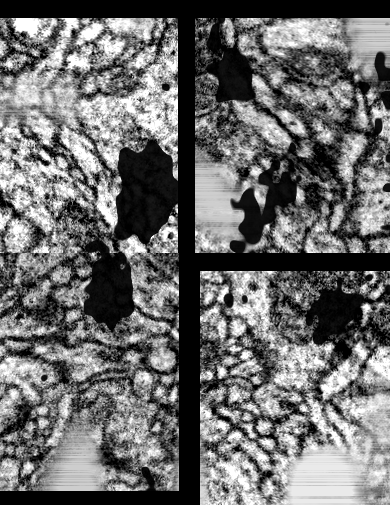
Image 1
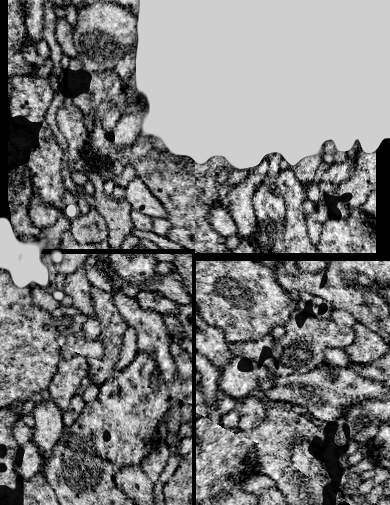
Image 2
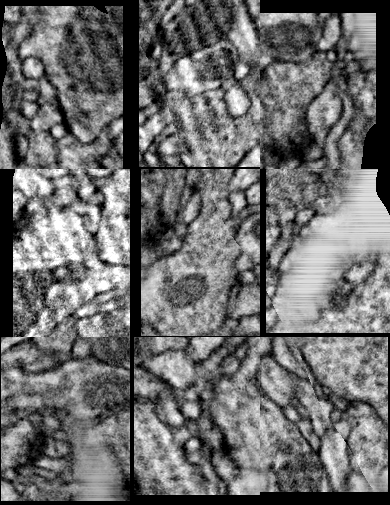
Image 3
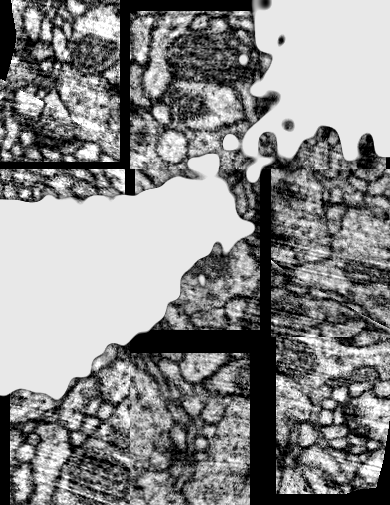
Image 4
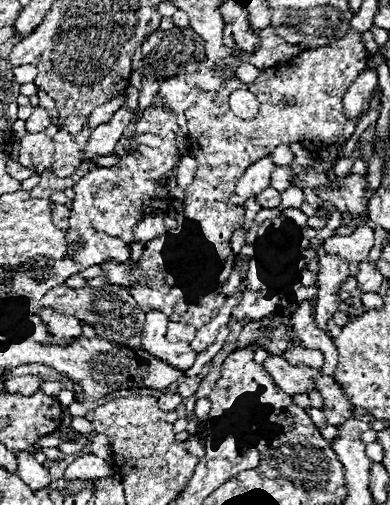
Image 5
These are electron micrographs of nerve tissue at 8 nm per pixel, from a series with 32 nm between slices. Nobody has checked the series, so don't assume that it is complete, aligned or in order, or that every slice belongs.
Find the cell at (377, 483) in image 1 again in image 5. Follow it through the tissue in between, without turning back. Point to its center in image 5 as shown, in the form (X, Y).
(186, 174)

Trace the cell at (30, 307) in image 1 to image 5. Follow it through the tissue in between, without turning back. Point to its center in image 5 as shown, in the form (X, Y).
(61, 325)

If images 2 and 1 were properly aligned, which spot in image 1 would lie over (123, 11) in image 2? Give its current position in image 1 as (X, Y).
(273, 22)

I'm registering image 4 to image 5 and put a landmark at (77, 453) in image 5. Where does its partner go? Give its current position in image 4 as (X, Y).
(326, 447)

